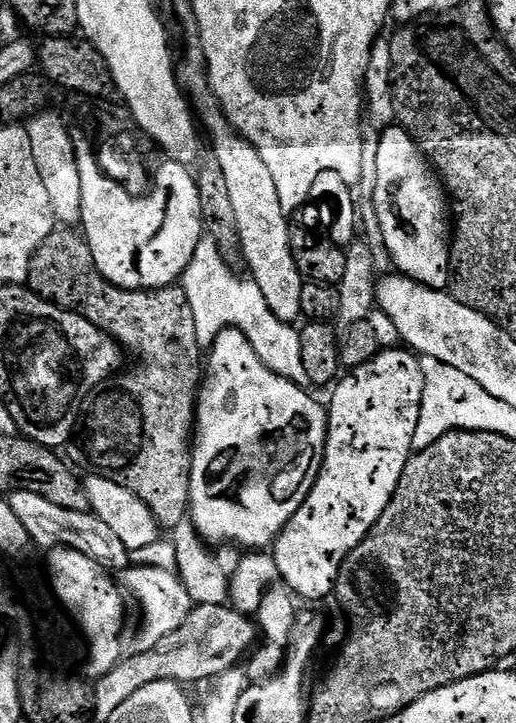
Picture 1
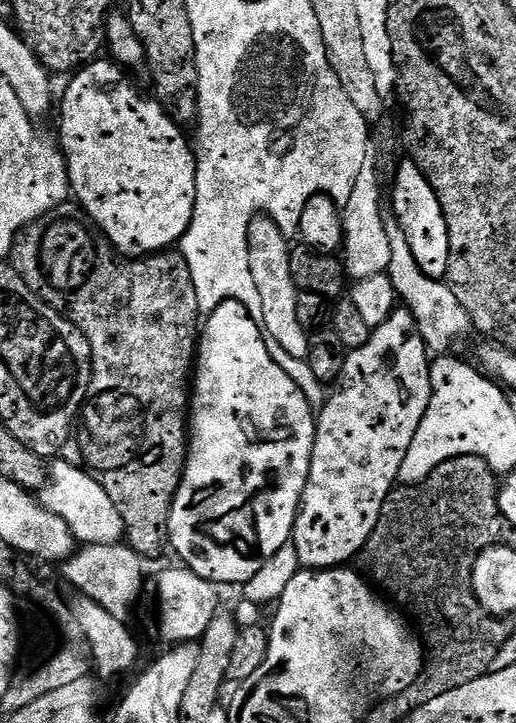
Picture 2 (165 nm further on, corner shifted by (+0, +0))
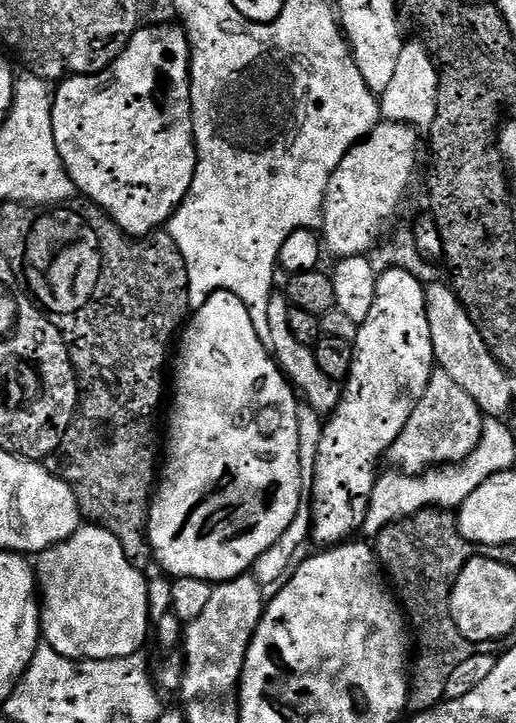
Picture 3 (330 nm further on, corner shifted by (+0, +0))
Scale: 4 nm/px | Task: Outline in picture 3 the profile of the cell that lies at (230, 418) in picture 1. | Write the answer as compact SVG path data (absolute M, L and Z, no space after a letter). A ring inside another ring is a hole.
M216 292L206 306L191 313L178 336L178 347L174 352L174 368L176 364L176 393L172 396L172 413L168 416L168 461L163 461L162 471L158 476L158 487L150 505L146 521L146 533L152 548L156 551L156 560L169 572L172 578L223 582L236 580L240 576L251 573L262 554L266 554L272 546L286 534L286 526L294 522L294 514L302 506L300 491L305 491L306 482L300 473L300 455L298 454L298 396L289 379L280 370L269 345L258 334L254 322L250 318L250 310L233 292Z

